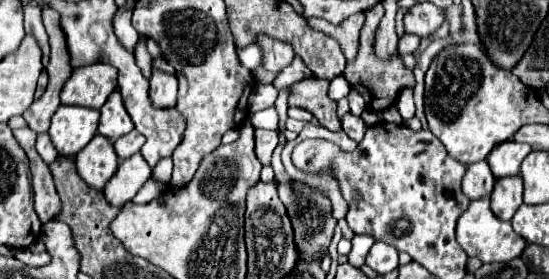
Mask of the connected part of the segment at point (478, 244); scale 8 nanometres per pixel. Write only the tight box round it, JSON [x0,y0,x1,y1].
[457,197,527,263]

